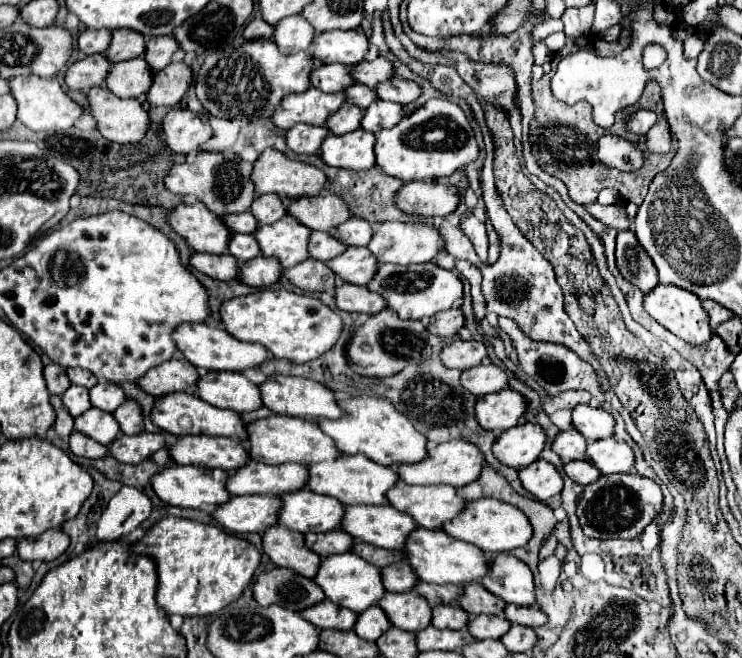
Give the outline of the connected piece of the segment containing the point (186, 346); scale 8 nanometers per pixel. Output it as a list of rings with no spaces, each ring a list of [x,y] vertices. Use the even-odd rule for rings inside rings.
[[[182,324],[182,326],[176,328],[172,338],[176,340],[178,350],[196,368],[244,372],[244,370],[256,368],[256,366],[260,366],[268,360],[268,350],[264,350],[262,346],[256,346],[256,344],[250,344],[250,342],[240,342],[240,340],[232,338],[232,334],[228,334],[224,328],[214,328],[214,326],[208,326],[208,324]],[[210,366],[226,366],[226,368],[210,368]]]

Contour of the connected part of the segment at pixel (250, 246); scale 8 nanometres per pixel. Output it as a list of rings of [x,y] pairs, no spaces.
[[[232,234],[228,250],[240,264],[260,256],[260,246],[252,234]]]

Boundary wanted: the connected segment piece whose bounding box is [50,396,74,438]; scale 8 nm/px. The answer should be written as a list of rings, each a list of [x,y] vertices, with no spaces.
[[[52,396],[50,398],[54,410],[56,410],[56,424],[54,424],[54,430],[62,436],[62,438],[68,438],[74,430],[74,418],[68,414],[68,410],[64,410],[64,404],[60,402],[60,396]]]

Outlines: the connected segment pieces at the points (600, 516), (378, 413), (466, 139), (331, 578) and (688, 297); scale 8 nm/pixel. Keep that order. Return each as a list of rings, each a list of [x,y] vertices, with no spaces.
[[[610,474],[584,486],[578,502],[578,520],[590,538],[636,538],[662,512],[664,496],[660,486],[640,474]]]
[[[356,396],[340,400],[340,406],[348,416],[340,420],[320,420],[320,428],[336,442],[342,454],[364,454],[382,466],[400,466],[400,462],[420,462],[420,458],[428,458],[428,440],[424,434],[420,434],[386,398]]]
[[[432,98],[416,112],[404,116],[394,128],[376,134],[376,166],[404,182],[438,180],[478,160],[480,148],[470,120],[462,108],[446,98]]]
[[[352,552],[334,554],[334,556],[324,558],[314,582],[324,590],[326,598],[330,598],[334,604],[348,608],[356,614],[364,612],[370,606],[376,606],[380,602],[380,598],[386,594],[380,568],[370,566],[368,562],[364,562],[364,558],[360,558],[358,554],[352,554]]]
[[[658,284],[650,294],[646,294],[644,308],[656,322],[660,322],[666,330],[676,334],[678,338],[684,338],[688,344],[706,344],[712,336],[712,330],[708,326],[708,312],[702,308],[700,298],[696,298],[696,294],[688,290]]]

